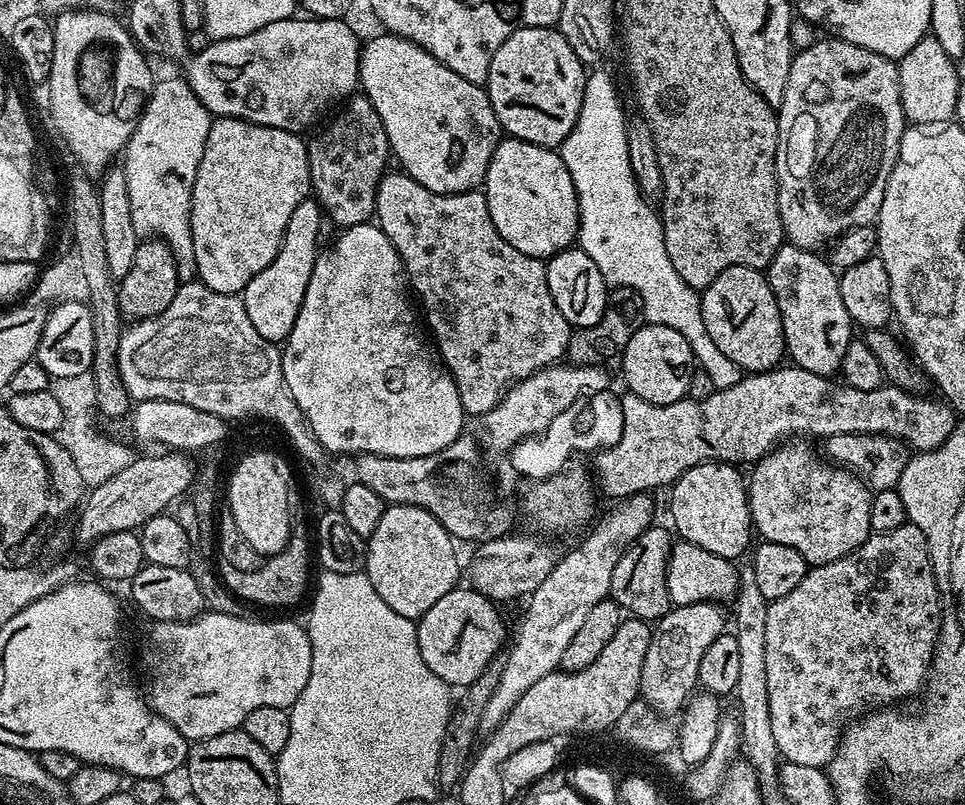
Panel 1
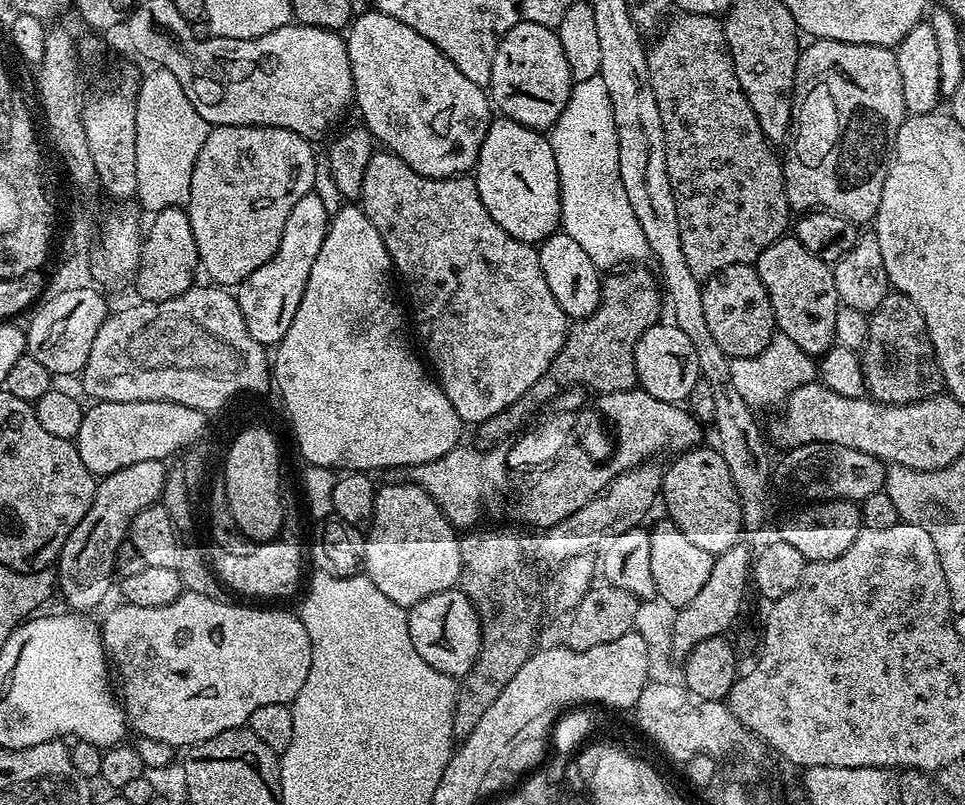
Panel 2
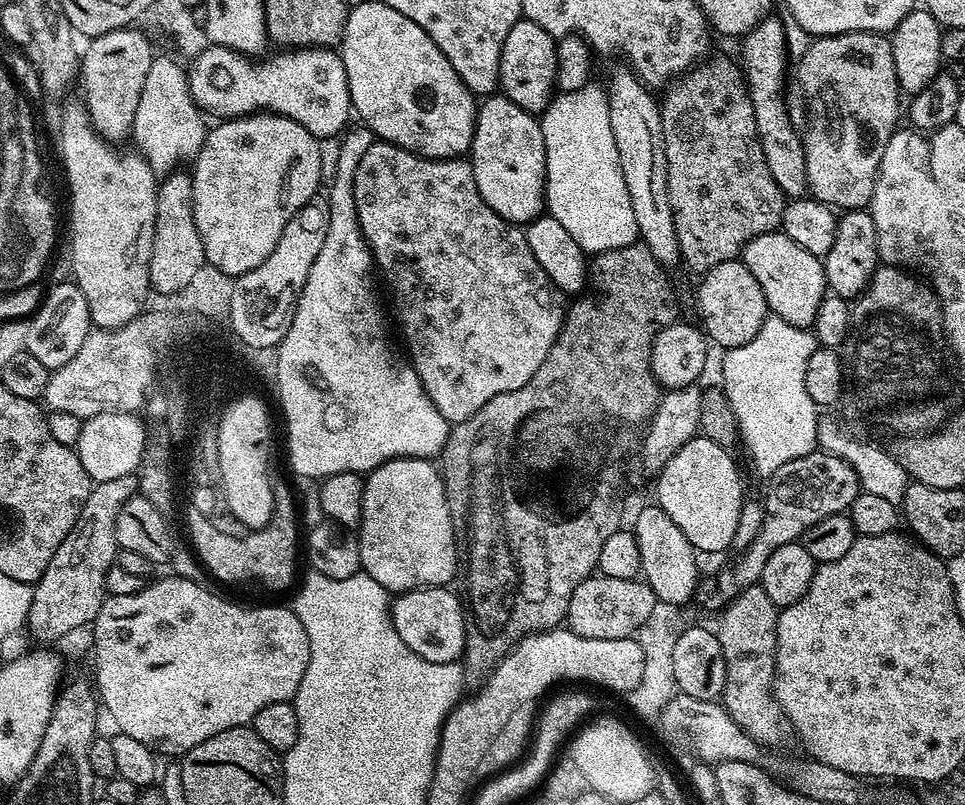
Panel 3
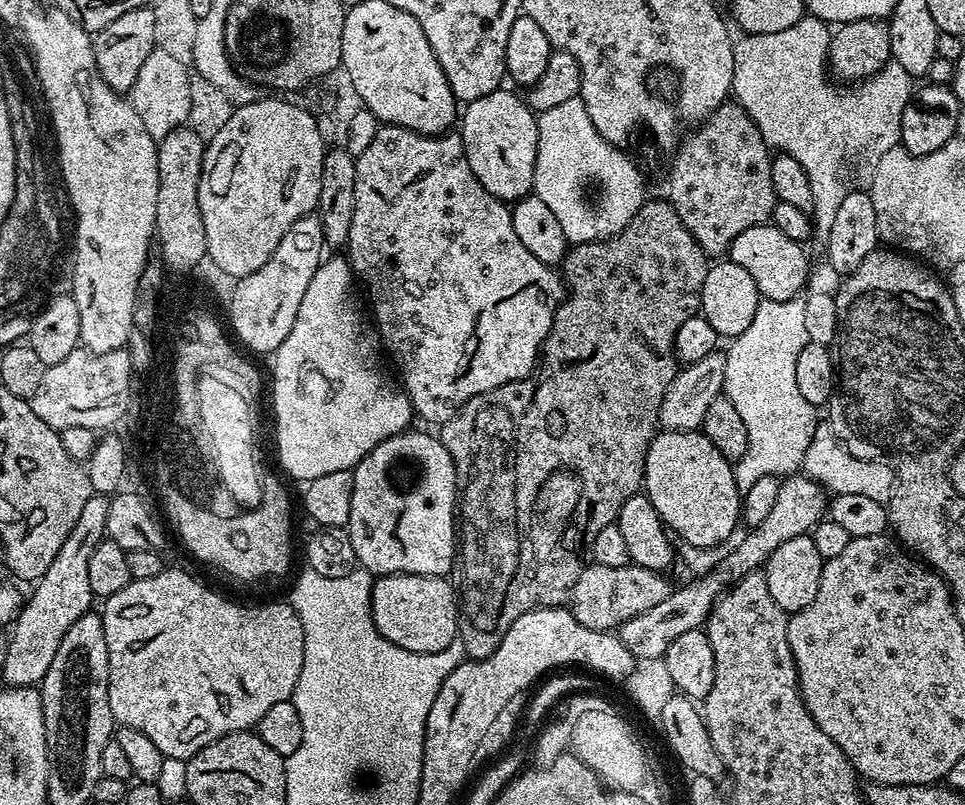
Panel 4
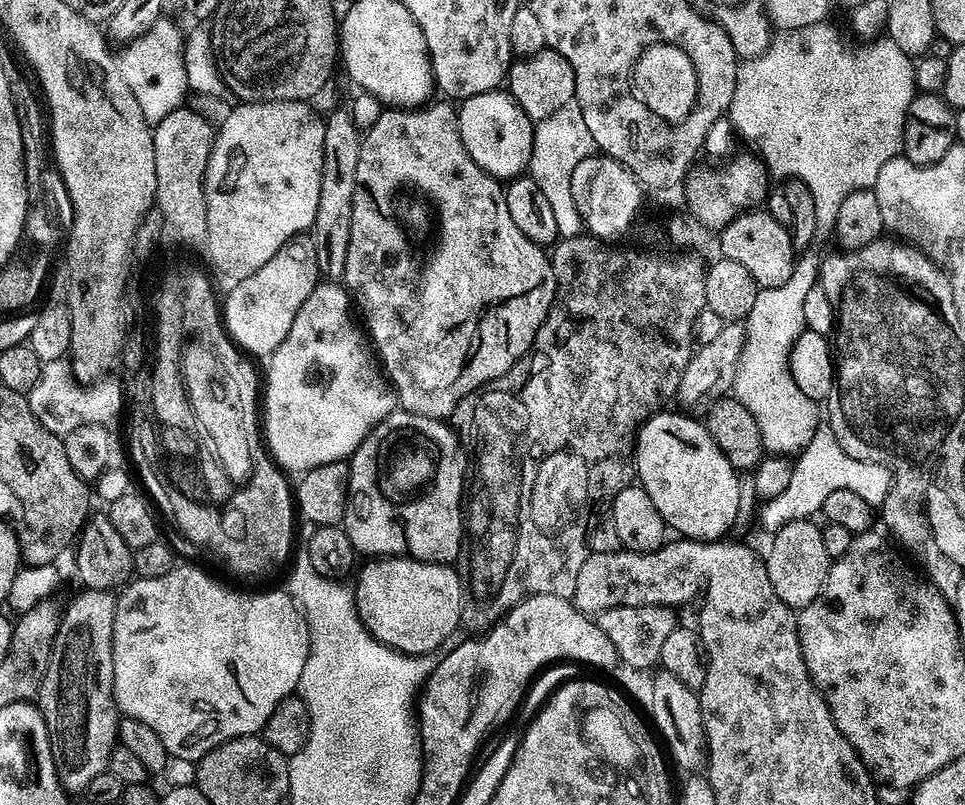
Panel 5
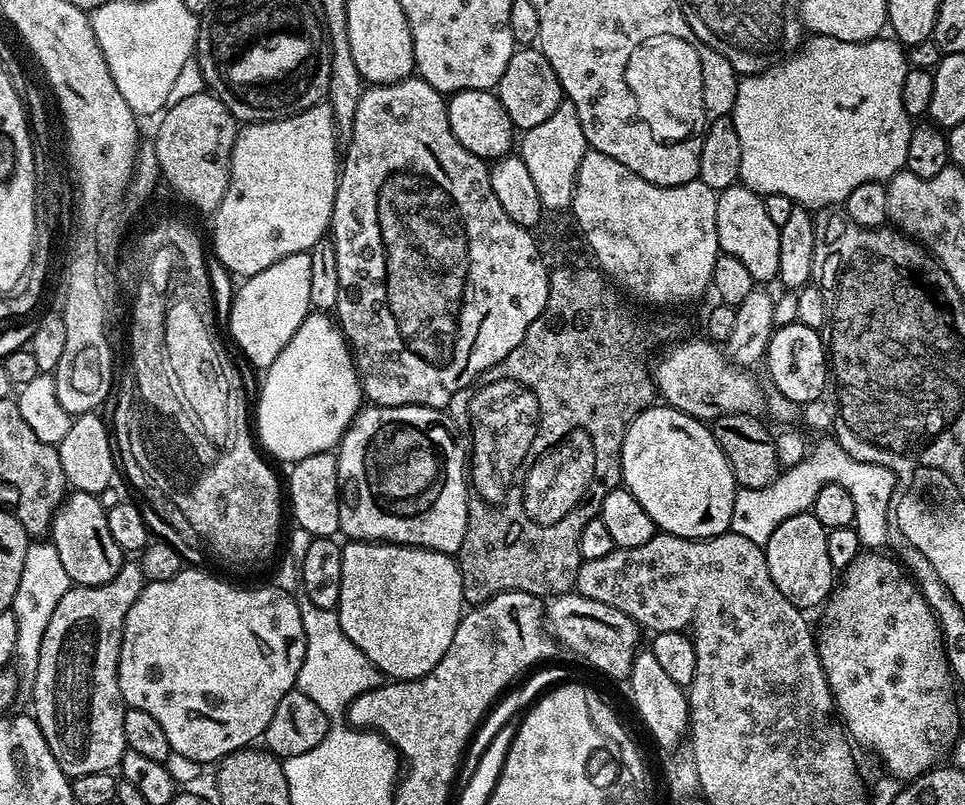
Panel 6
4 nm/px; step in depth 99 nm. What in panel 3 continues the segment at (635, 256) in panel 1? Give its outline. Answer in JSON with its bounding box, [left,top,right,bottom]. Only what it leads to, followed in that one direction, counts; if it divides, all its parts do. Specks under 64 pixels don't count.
[539,82,638,254]

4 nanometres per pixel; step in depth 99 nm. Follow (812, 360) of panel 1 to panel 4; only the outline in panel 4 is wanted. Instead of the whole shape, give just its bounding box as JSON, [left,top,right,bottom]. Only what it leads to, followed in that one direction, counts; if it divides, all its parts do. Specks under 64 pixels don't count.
[726,222,808,302]

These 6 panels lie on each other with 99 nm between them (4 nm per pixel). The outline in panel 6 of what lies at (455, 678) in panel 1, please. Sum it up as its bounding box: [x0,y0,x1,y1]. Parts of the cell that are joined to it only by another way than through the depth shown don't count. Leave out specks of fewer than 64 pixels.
[335,540,466,680]

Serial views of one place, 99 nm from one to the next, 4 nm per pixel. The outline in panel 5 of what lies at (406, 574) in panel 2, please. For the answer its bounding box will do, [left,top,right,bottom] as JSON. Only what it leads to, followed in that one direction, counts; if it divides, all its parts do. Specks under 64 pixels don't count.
[342,410,466,565]

